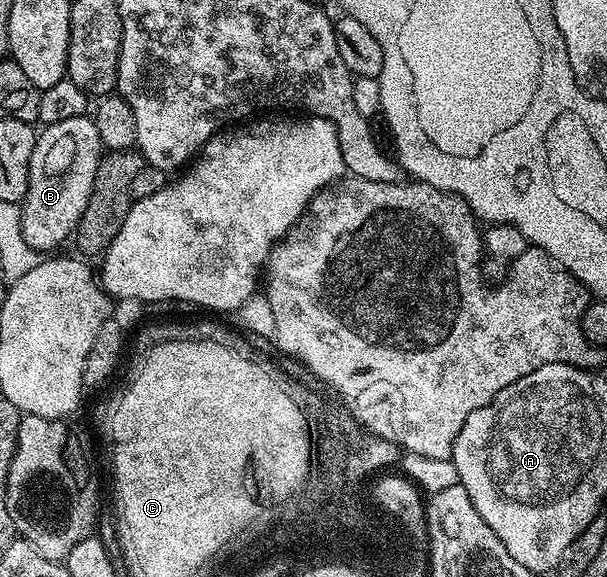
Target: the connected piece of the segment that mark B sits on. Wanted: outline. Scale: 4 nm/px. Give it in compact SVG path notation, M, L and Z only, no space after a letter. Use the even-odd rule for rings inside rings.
M90 116L60 120L46 126L43 131L38 134L32 148L28 192L20 203L20 209L24 240L28 240L32 250L52 252L78 229L80 216L84 216L84 208L88 208L88 196L92 196L92 184L96 180L96 168L104 147Z

